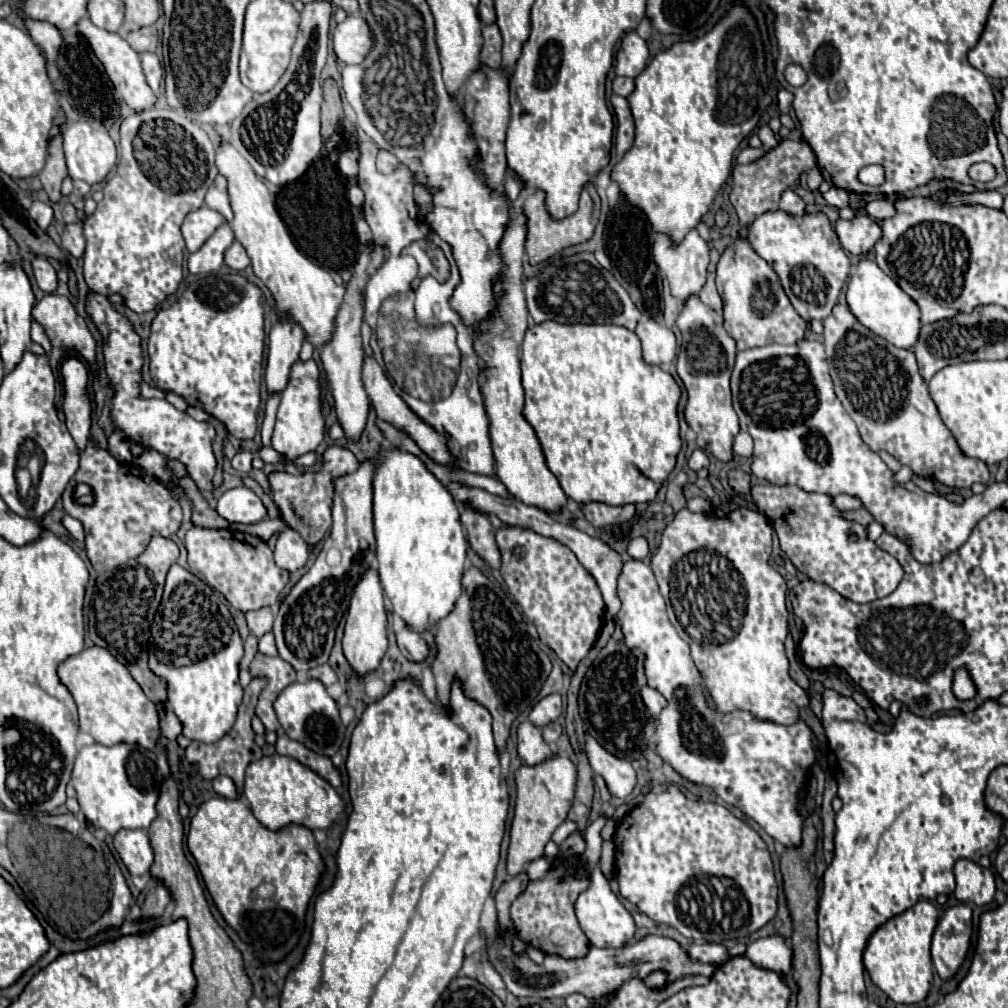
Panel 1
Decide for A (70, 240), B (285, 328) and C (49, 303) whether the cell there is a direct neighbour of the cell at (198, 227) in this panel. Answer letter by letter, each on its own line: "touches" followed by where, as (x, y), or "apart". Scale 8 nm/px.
A: apart
B: apart
C: apart

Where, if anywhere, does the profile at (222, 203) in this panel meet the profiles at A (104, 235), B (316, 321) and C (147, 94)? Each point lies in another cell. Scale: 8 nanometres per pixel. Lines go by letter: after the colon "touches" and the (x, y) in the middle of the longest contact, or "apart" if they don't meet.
A: touches (208, 188)
B: touches (228, 196)
C: apart

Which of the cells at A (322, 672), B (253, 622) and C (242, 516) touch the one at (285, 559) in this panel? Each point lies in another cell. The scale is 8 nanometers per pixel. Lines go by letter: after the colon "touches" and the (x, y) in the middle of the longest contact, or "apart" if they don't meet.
A: apart
B: apart
C: apart

